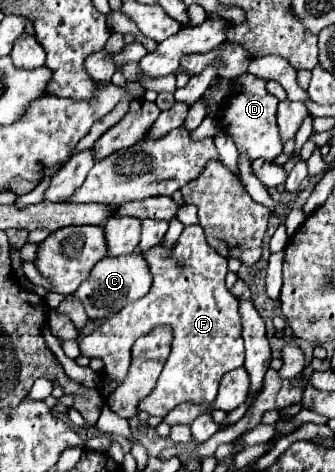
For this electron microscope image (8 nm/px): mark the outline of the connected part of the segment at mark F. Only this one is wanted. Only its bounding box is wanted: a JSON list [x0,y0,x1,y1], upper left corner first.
[79,224,245,416]

